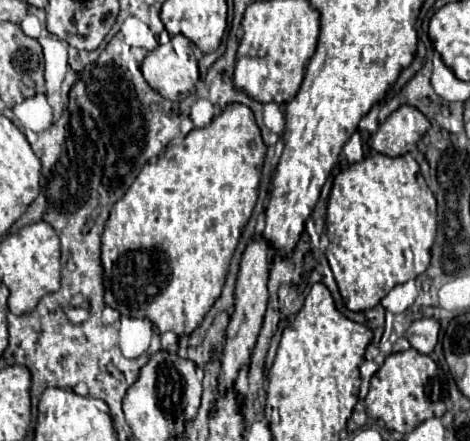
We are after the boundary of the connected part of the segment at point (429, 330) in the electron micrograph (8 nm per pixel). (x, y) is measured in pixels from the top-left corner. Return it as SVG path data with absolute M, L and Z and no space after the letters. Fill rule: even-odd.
M420 318L412 322L412 326L406 332L406 338L412 344L412 348L416 348L420 354L430 354L438 344L438 330L440 324L436 318Z

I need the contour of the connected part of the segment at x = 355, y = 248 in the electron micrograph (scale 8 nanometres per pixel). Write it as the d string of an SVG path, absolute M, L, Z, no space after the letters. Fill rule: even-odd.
M370 154L336 176L328 200L326 226L330 240L326 257L344 304L352 312L362 312L380 304L380 300L394 286L414 280L428 268L430 248L437 232L437 201L426 186L426 180L420 174L418 162L412 158L412 154L398 158Z

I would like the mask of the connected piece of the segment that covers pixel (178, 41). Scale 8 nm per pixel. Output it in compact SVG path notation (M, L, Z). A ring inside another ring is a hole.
M180 34L174 36L168 44L160 44L156 50L152 50L144 58L140 70L146 78L146 82L168 100L184 100L200 78L198 60L194 56L194 44L186 36L180 36Z

